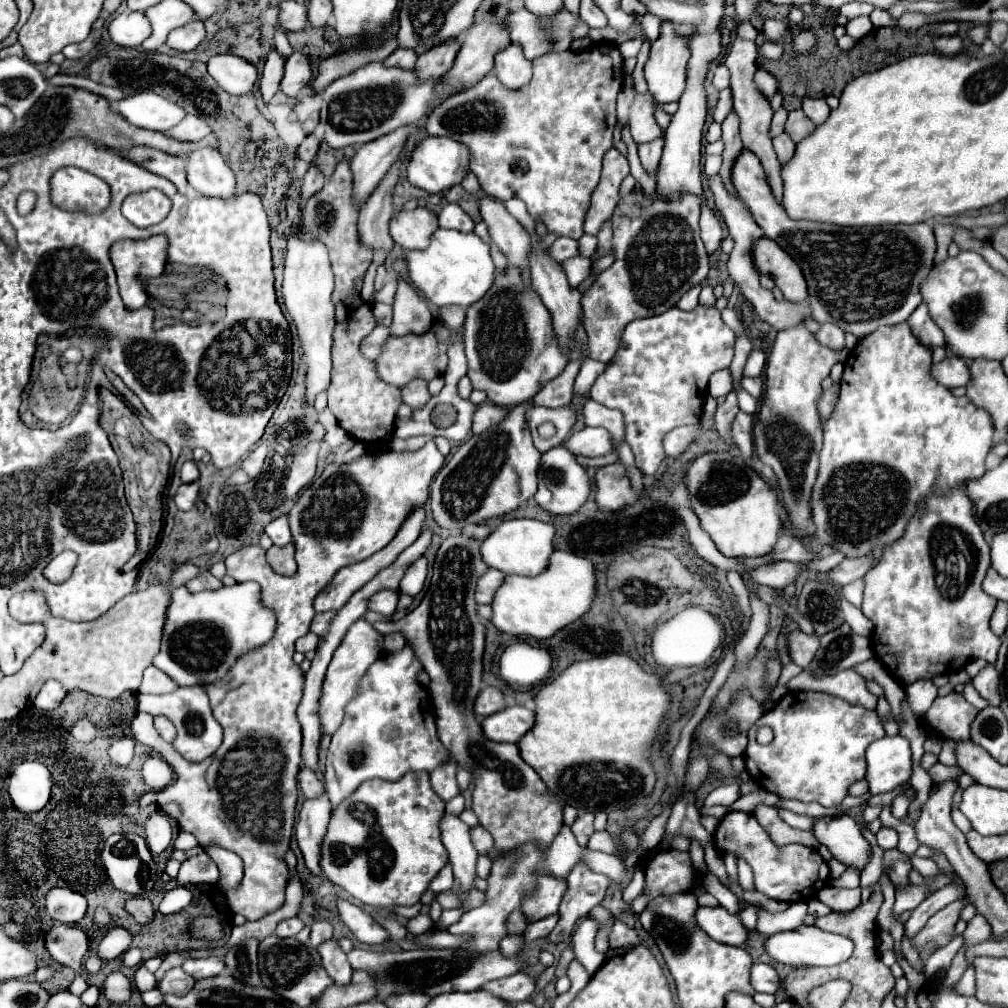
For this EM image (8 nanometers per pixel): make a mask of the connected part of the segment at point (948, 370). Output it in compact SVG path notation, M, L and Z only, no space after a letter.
M945 357L939 363L933 363L931 375L945 387L965 387L969 381L969 367L961 357Z

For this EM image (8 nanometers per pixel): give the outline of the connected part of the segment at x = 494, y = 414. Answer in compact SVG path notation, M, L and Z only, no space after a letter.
M481 405L473 417L473 433L483 433L491 425L499 425L507 417L509 409L497 405Z

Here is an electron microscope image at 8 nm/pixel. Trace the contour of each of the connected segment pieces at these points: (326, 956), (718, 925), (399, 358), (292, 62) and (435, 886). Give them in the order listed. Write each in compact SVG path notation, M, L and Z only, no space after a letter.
M333 941L319 945L319 955L321 955L321 963L323 963L327 975L331 975L335 985L345 987L347 983L351 983L353 969L347 963L347 955Z
M699 907L695 919L711 939L725 945L743 945L749 937L739 915L731 915L723 907Z
M437 321L427 333L423 335L405 335L405 337L393 337L387 341L383 355L377 359L377 373L387 383L403 389L413 379L431 381L445 373L447 367L447 327L443 321Z
M293 53L287 61L285 61L285 75L281 79L281 91L287 97L297 97L297 93L307 87L311 79L311 65L309 59L303 53Z
M447 863L447 865L439 871L439 875L433 879L433 883L429 885L429 889L431 889L433 893L441 893L441 891L451 889L451 885L453 885L453 873L451 873L451 863Z

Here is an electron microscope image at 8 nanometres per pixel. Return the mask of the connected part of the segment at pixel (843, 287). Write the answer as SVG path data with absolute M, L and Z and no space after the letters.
M743 151L735 161L733 185L765 235L799 263L807 281L807 301L815 321L833 323L855 337L863 337L881 325L905 321L921 303L919 287L929 275L937 251L931 225L837 227L831 223L789 219L781 203L777 203L759 159L751 151Z

